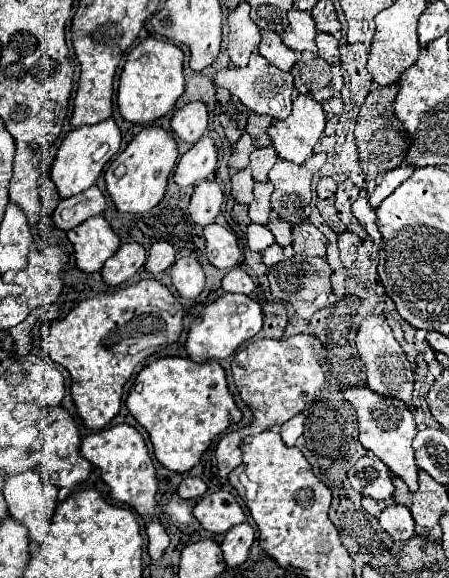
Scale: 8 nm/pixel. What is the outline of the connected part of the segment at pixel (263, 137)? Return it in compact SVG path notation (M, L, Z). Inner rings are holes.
M250 114L250 116L248 116L246 132L252 136L252 142L254 142L256 148L266 148L266 146L272 144L270 136L266 134L270 122L272 122L270 116L258 116L258 114Z

